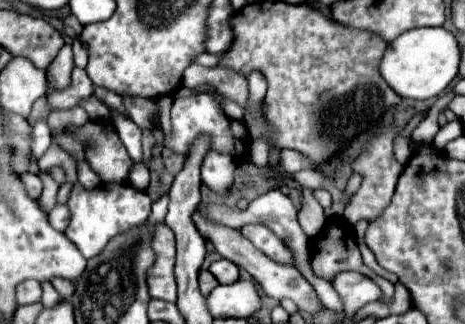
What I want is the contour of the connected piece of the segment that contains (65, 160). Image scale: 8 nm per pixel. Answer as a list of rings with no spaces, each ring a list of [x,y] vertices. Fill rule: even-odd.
[[[50,146],[50,150],[46,150],[46,154],[38,160],[40,170],[52,168],[52,166],[62,166],[66,170],[68,182],[76,182],[76,162],[72,160],[70,154],[66,154],[64,150],[58,150],[58,146]]]

